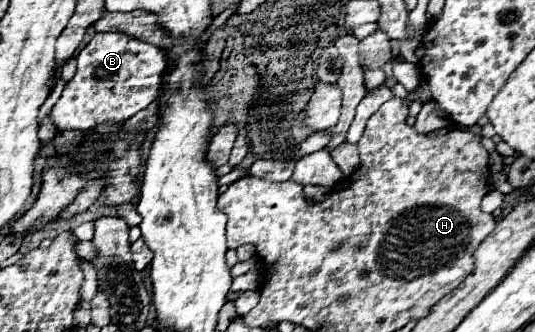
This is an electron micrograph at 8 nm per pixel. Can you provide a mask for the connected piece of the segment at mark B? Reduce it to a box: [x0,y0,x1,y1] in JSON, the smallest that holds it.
[53,32,165,130]

